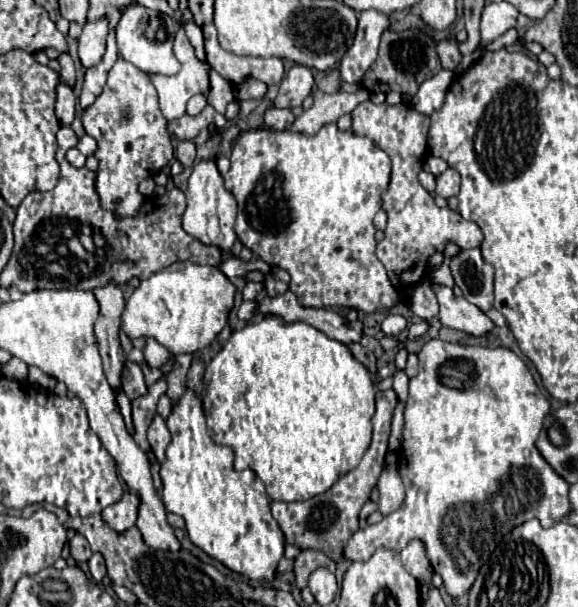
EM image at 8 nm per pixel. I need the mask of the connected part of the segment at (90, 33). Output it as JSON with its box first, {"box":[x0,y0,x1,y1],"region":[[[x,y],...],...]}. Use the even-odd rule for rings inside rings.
{"box":[78,18,108,68],"region":[[[104,18],[96,22],[86,22],[82,36],[78,38],[78,56],[84,68],[96,66],[102,60],[102,54],[106,50],[106,36],[108,22],[104,22]]]}

